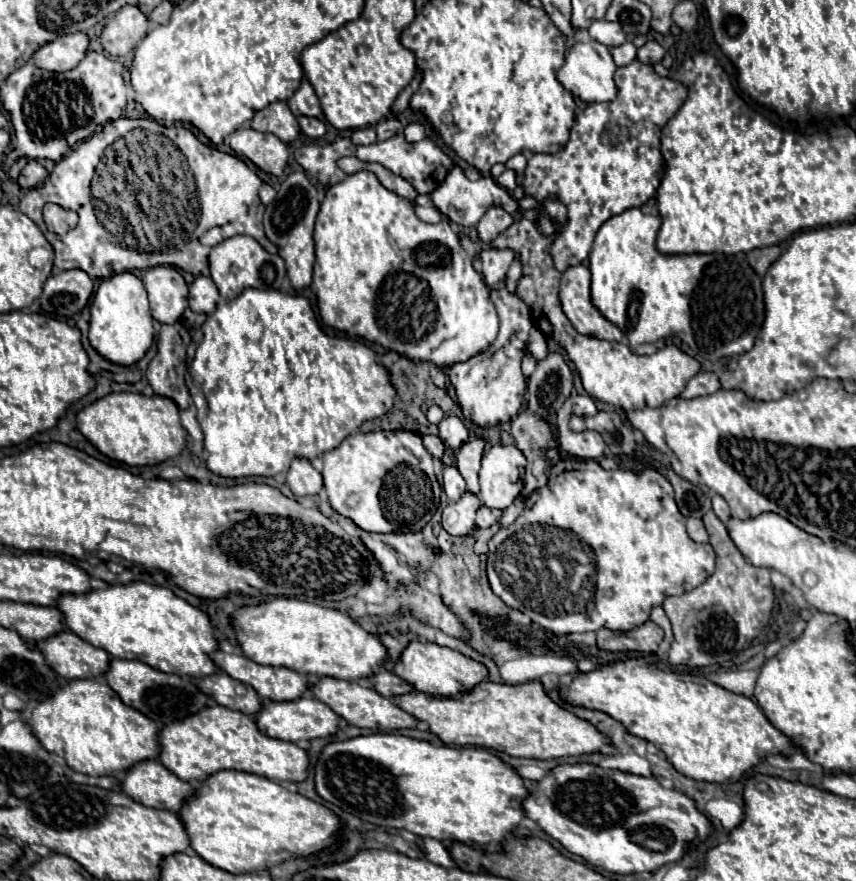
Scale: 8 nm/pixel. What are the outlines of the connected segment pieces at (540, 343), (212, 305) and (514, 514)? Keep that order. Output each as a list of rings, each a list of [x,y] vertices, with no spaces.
[[[532,328],[532,332],[530,332],[528,352],[534,356],[536,362],[540,362],[540,360],[544,360],[544,358],[548,356],[548,344],[546,344],[546,338],[544,338],[544,334],[542,334],[538,328]]]
[[[196,276],[196,280],[190,284],[190,310],[196,314],[212,314],[216,310],[220,294],[216,292],[216,286],[206,276]]]
[[[516,500],[510,508],[506,508],[506,510],[504,510],[504,522],[500,522],[500,526],[502,526],[502,528],[508,528],[508,526],[518,518],[518,514],[522,512],[522,508],[524,508],[524,502],[522,502],[522,500]]]

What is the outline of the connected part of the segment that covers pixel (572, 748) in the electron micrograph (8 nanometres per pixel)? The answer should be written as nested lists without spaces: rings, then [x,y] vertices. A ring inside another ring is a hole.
[[[484,680],[472,690],[452,698],[430,696],[426,692],[408,692],[400,694],[396,704],[404,712],[412,714],[418,722],[426,722],[428,730],[444,744],[492,748],[516,758],[550,760],[562,756],[580,756],[592,754],[608,744],[606,736],[596,732],[592,724],[576,718],[572,712],[566,712],[552,702],[544,694],[540,682],[508,686]]]

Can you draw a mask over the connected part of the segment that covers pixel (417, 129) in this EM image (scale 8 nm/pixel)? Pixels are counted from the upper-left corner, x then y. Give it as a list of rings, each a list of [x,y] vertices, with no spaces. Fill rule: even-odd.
[[[408,124],[404,128],[404,138],[406,142],[414,144],[414,142],[420,142],[424,138],[424,126],[422,124]]]

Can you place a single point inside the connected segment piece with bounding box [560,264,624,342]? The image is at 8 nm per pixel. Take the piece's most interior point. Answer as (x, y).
(575, 285)

